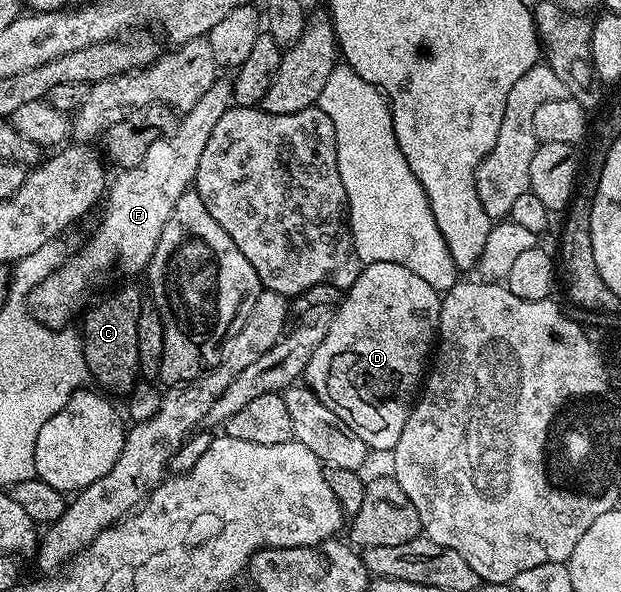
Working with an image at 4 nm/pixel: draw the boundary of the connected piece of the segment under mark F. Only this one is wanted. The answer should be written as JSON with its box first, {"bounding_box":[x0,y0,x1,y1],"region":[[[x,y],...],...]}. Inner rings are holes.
{"bounding_box":[30,79,232,330],"region":[[[216,79],[195,106],[182,114],[174,133],[157,139],[137,167],[122,170],[120,177],[110,182],[102,206],[103,222],[96,227],[95,234],[87,245],[80,247],[79,253],[72,252],[61,268],[54,269],[30,295],[31,314],[42,325],[54,330],[70,326],[71,320],[75,316],[76,320],[88,308],[90,285],[114,265],[123,273],[142,274],[146,270],[153,251],[157,251],[157,239],[161,239],[161,231],[165,231],[165,223],[169,223],[169,215],[177,207],[177,199],[192,188],[209,134],[217,127],[217,119],[232,105],[231,81]]]}

